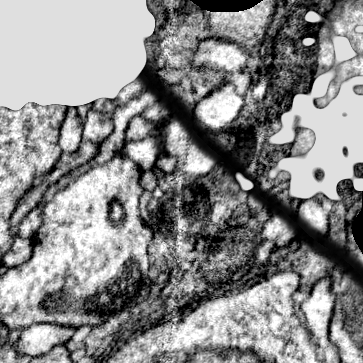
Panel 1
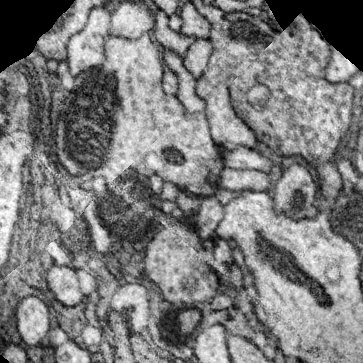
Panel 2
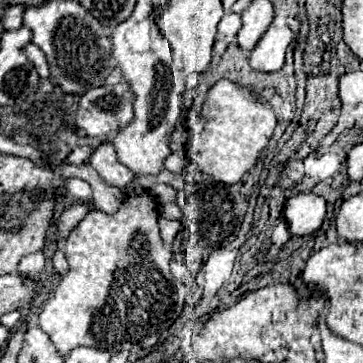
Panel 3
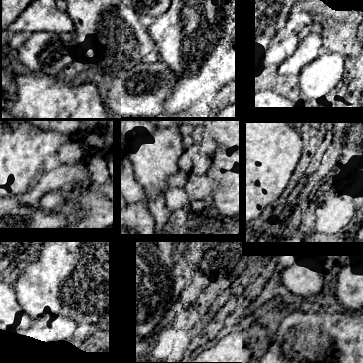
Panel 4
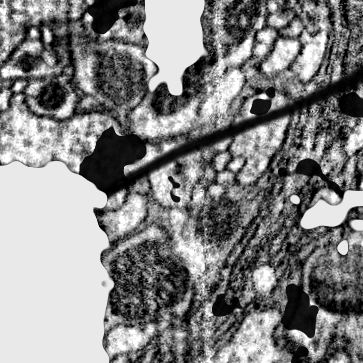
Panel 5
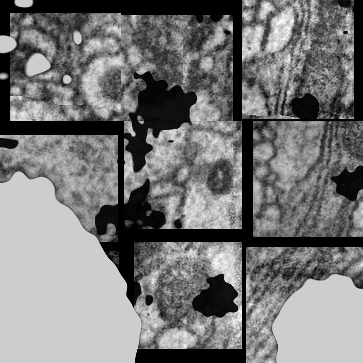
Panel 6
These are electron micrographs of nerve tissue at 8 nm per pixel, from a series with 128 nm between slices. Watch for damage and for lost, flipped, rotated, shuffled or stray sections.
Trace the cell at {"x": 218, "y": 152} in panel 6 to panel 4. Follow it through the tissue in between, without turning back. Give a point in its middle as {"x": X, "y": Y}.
{"x": 155, "y": 157}

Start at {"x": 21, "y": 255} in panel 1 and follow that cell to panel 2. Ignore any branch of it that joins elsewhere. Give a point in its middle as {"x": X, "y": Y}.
{"x": 169, "y": 82}

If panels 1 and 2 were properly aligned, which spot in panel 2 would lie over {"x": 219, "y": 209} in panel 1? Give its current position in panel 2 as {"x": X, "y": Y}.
{"x": 119, "y": 241}

